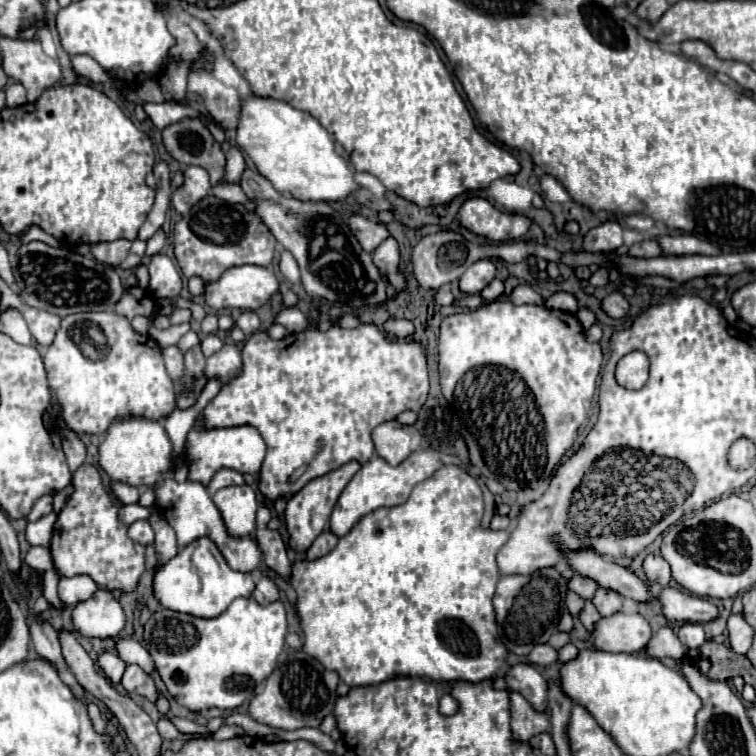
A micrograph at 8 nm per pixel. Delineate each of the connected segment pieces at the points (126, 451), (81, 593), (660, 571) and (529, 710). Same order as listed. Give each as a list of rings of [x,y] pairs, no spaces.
[[[122,415],[112,421],[98,445],[98,465],[112,481],[122,481],[132,487],[152,487],[172,469],[172,443],[160,421]]]
[[[74,575],[74,577],[62,577],[58,585],[58,597],[62,603],[74,607],[76,603],[88,599],[94,595],[98,585],[88,575]]]
[[[650,553],[644,559],[644,573],[650,583],[658,583],[660,587],[666,587],[670,581],[670,565],[660,555],[654,553]]]
[[[510,693],[510,709],[512,709],[512,733],[518,741],[528,741],[532,735],[538,735],[548,729],[550,715],[546,711],[536,711],[520,693]]]

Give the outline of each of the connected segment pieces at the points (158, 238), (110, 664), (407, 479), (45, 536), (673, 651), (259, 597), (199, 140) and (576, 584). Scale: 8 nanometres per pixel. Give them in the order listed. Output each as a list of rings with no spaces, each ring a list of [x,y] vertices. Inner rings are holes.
[[[158,229],[148,241],[146,241],[146,255],[156,255],[166,243],[166,233],[164,229]]]
[[[102,653],[100,659],[98,659],[98,663],[100,663],[102,671],[106,673],[106,677],[108,677],[112,683],[120,683],[126,663],[124,663],[118,655],[114,655],[114,653]]]
[[[416,449],[396,467],[388,465],[382,457],[374,457],[368,463],[364,463],[362,469],[352,477],[352,481],[342,491],[338,503],[336,503],[336,507],[332,511],[332,517],[330,517],[330,531],[334,531],[334,535],[342,537],[364,515],[380,509],[380,507],[394,507],[394,505],[406,503],[406,499],[410,497],[412,487],[418,485],[420,481],[428,479],[432,473],[436,473],[444,465],[440,461],[440,457],[452,457],[452,455],[442,455],[440,451],[430,451],[430,449]]]
[[[50,513],[50,515],[38,519],[36,523],[28,523],[26,525],[26,541],[30,545],[48,547],[50,545],[50,539],[52,539],[54,521],[56,521],[56,513]]]
[[[662,627],[646,645],[646,655],[654,657],[654,659],[664,659],[664,657],[670,657],[670,659],[680,659],[684,657],[688,651],[686,645],[680,643],[680,639],[674,635],[674,631],[670,627]]]
[[[266,576],[257,583],[253,596],[260,605],[270,604],[280,598],[279,590],[274,581]]]
[[[184,117],[168,127],[162,129],[162,141],[164,141],[164,147],[166,151],[180,163],[180,165],[198,165],[198,167],[204,167],[212,179],[212,193],[218,195],[220,199],[226,199],[228,203],[242,203],[246,205],[250,211],[256,209],[256,203],[250,201],[246,197],[246,193],[242,191],[242,187],[238,185],[226,185],[224,179],[222,179],[222,171],[224,171],[224,163],[226,163],[226,155],[224,151],[220,149],[220,145],[214,141],[208,125],[200,119],[200,117]]]
[[[574,575],[570,581],[568,581],[568,589],[574,591],[576,595],[580,595],[582,599],[592,599],[594,591],[598,589],[598,583],[594,583],[594,579],[586,579],[582,575]]]

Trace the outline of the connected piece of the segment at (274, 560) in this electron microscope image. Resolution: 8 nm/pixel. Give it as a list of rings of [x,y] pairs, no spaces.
[[[260,503],[256,511],[256,533],[254,539],[258,539],[258,547],[262,547],[262,561],[268,569],[276,571],[280,577],[290,579],[290,559],[286,555],[286,545],[282,541],[282,535],[278,531],[268,529],[268,521],[272,519],[272,509],[268,503]]]

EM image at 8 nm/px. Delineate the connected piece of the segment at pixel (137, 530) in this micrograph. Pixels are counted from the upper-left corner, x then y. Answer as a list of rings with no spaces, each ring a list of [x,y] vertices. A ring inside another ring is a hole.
[[[134,521],[128,527],[128,537],[140,545],[150,545],[154,541],[154,531],[148,521]]]

